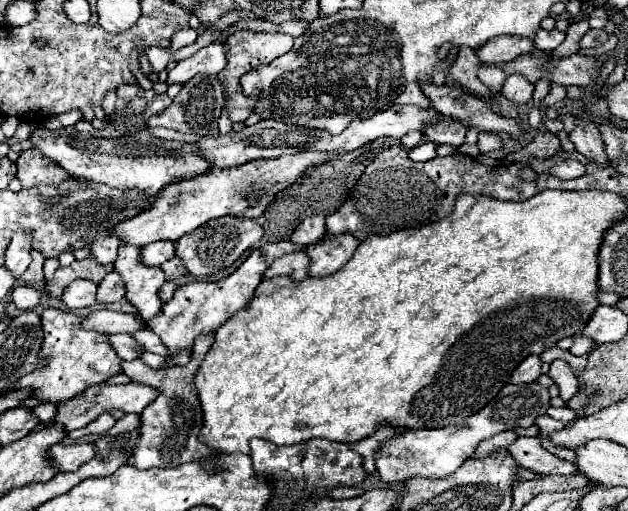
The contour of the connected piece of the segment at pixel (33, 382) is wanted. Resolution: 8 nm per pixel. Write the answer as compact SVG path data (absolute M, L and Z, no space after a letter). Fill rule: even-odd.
M46 309L42 313L42 329L44 329L44 343L42 343L42 355L50 357L44 367L38 367L36 371L20 377L16 381L16 387L20 389L34 389L34 397L50 403L64 403L66 399L72 399L74 395L82 393L84 389L92 385L100 385L112 375L122 373L120 361L114 353L114 347L110 345L108 335L86 331L82 329L82 317L74 315L64 309Z

